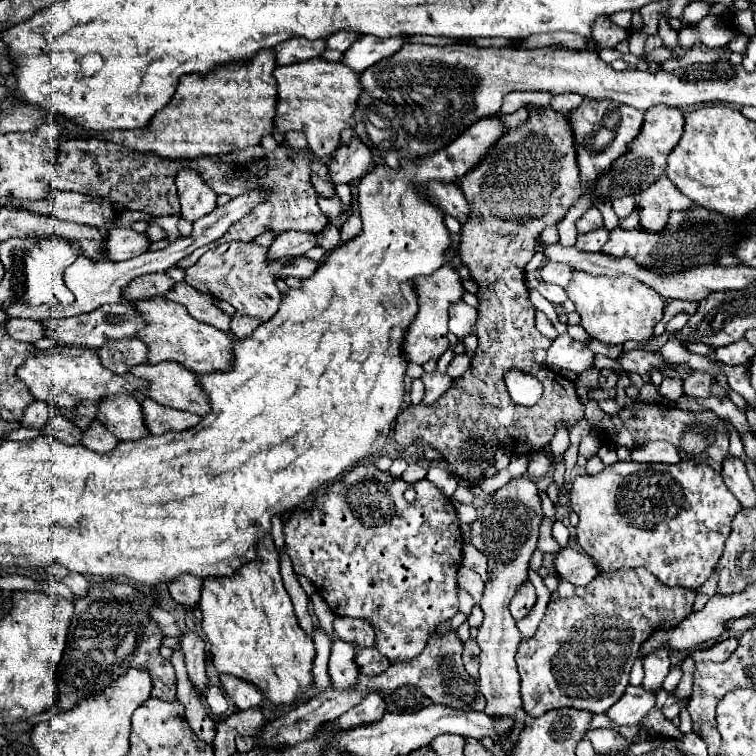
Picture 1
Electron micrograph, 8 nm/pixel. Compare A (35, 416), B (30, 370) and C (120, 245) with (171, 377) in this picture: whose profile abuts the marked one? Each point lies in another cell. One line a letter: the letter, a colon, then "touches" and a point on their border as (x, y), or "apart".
A: apart
B: touches (141, 379)
C: apart

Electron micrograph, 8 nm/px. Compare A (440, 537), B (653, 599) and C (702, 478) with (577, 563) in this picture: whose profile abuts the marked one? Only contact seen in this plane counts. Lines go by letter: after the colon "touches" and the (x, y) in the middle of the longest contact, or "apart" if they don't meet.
A: apart
B: touches (578, 585)
C: touches (593, 559)

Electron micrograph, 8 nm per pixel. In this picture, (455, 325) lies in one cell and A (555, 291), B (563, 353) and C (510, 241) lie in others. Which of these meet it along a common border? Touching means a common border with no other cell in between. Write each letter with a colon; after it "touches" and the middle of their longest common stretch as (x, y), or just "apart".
A: apart
B: apart
C: touches (476, 320)

